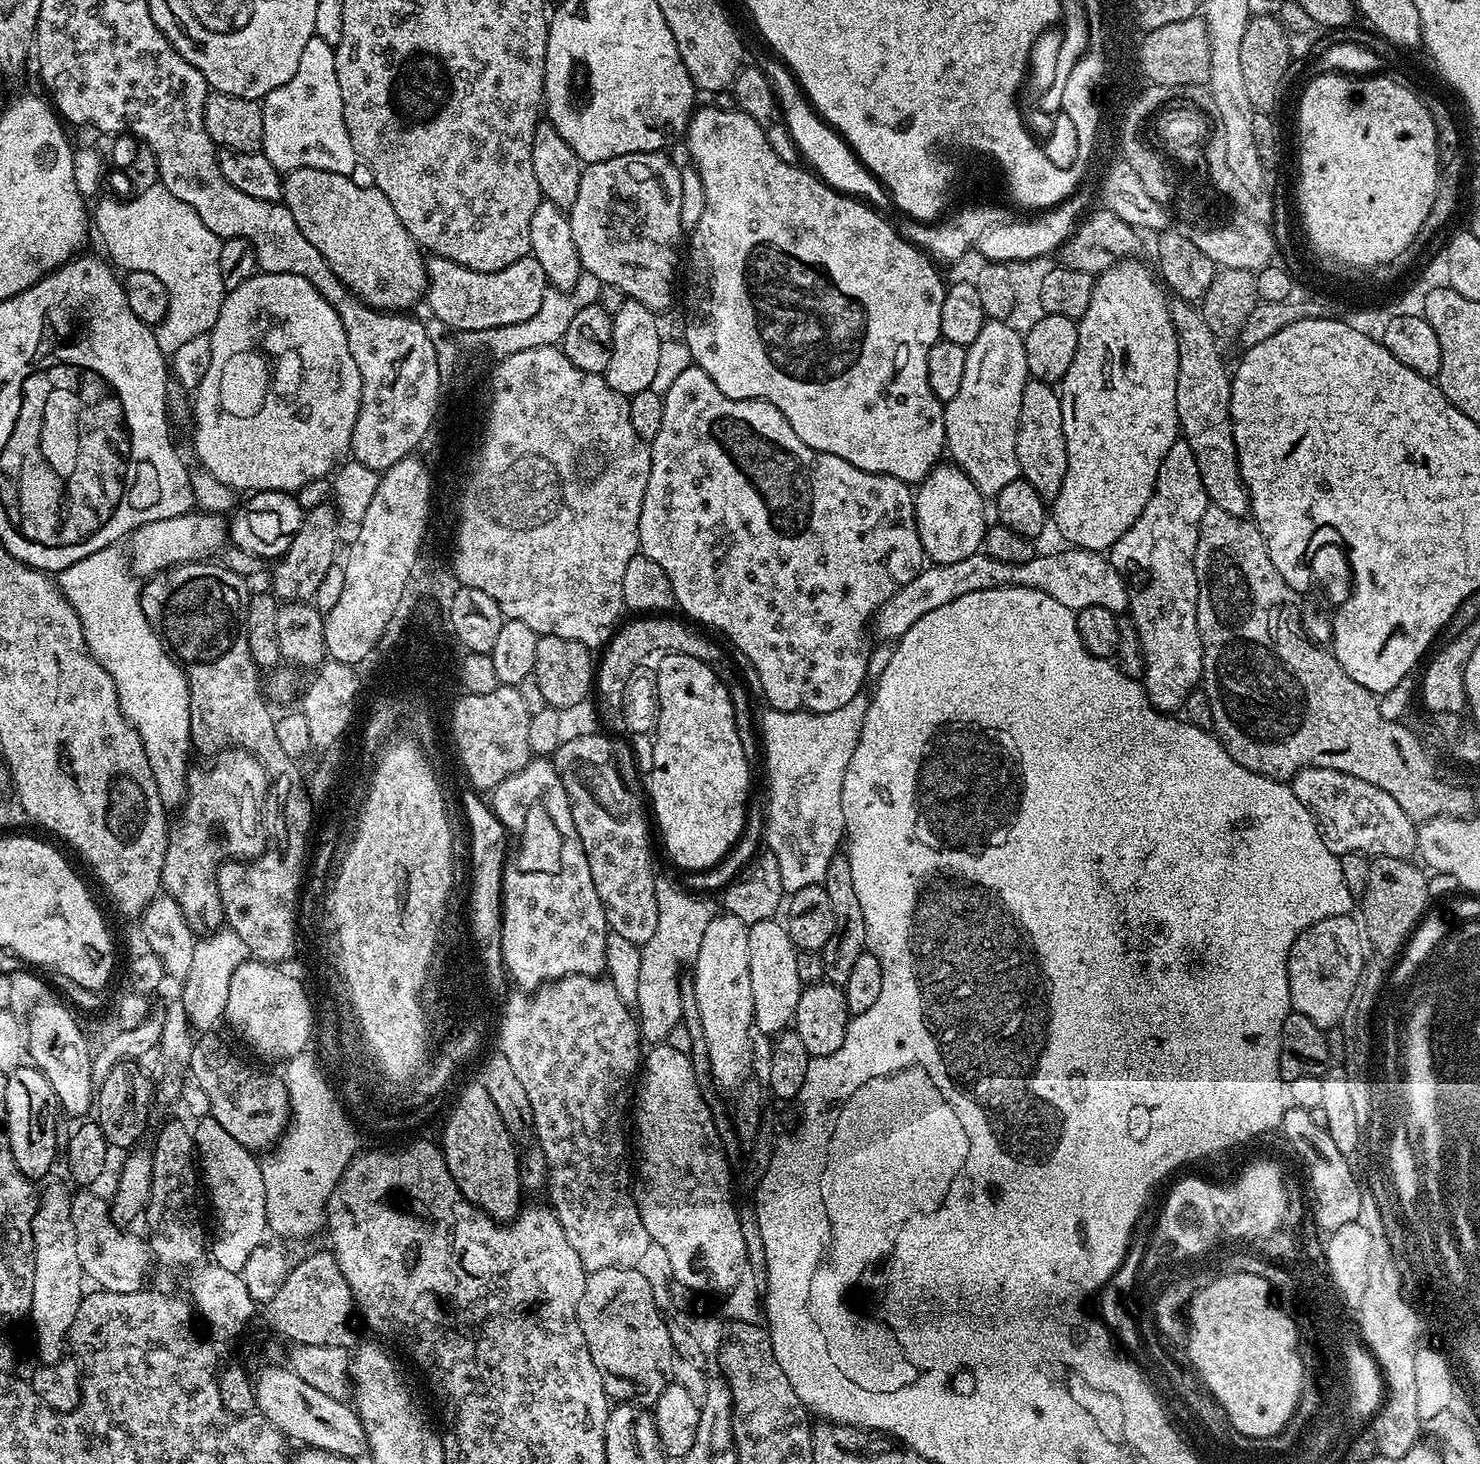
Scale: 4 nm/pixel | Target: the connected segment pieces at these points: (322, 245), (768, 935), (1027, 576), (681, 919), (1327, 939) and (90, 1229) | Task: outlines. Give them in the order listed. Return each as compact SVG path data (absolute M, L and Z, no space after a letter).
M296 168L284 176L284 198L282 201L294 214L294 222L298 222L298 230L306 237L306 242L326 258L330 270L348 287L363 304L370 308L378 308L382 312L399 312L412 310L416 303L423 301L428 286L428 265L425 253L416 239L408 233L406 226L398 222L398 214L394 214L394 206L390 206L390 198L382 194L375 186L363 188L354 186L351 176L334 174L330 170L314 170L313 168Z
M773 918L770 920L763 920L762 922L754 922L748 925L748 941L750 942L750 990L754 994L754 1014L752 1019L754 1021L754 1028L757 1033L772 1032L771 1034L779 1034L789 1027L796 1019L796 1011L798 1010L798 998L800 997L800 989L802 987L800 979L798 978L798 958L797 947L792 943L791 934L788 933L787 927L783 923L779 924L779 919Z
M1066 548L1064 552L1056 554L1038 554L1030 562L1022 564L1007 564L990 558L983 551L978 551L970 558L962 558L962 562L950 562L949 564L932 564L925 567L913 580L906 582L902 590L898 590L891 596L874 617L874 632L884 640L895 642L918 622L930 610L938 610L938 606L946 606L954 602L954 598L962 598L966 594L974 594L978 590L990 590L991 588L1032 588L1039 592L1048 593L1058 602L1072 611L1080 611L1086 606L1106 606L1112 612L1123 613L1128 607L1128 588L1121 575L1101 553L1094 553L1084 549Z
M657 879L656 897L658 898L658 926L654 926L654 936L640 949L641 970L640 983L648 988L677 987L682 975L680 967L691 965L698 954L698 946L702 946L702 934L706 934L706 926L718 914L716 904L704 894L693 894L687 889L678 888L674 884L666 886L664 879Z
M1351 915L1331 916L1314 922L1297 935L1288 955L1292 1007L1325 1030L1335 1028L1343 1021L1346 1006L1350 1006L1350 998L1366 967L1366 940L1361 925L1352 919Z
M82 1188L71 1197L71 1220L74 1222L75 1246L85 1277L99 1289L112 1293L132 1293L143 1287L144 1276L152 1263L151 1249L144 1241L125 1230L112 1218L107 1199Z

